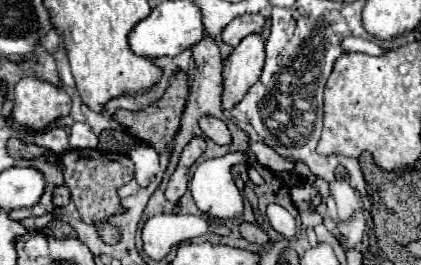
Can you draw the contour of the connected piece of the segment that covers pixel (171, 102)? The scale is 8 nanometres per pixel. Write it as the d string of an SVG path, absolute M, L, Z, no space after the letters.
M178 72L176 78L170 80L170 88L164 94L164 98L160 100L158 106L148 108L140 114L132 114L126 110L120 110L116 114L116 118L130 128L130 132L150 144L152 148L156 148L158 154L164 152L166 144L172 142L174 134L180 128L180 116L184 112L184 102L188 98L188 82L186 82L186 74Z

